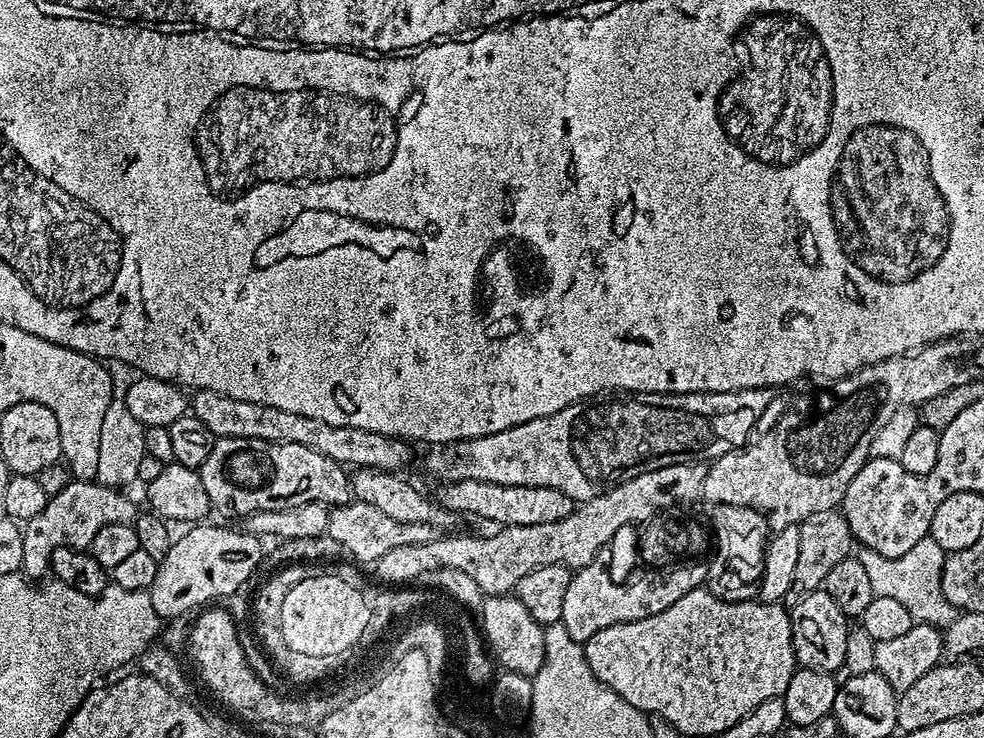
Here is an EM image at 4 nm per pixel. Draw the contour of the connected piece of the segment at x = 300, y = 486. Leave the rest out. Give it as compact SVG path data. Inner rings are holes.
M218 438L214 450L210 450L210 458L206 458L198 471L206 494L210 494L213 509L237 518L262 510L286 510L306 502L335 506L350 504L354 499L352 481L345 465L297 444L254 438Z

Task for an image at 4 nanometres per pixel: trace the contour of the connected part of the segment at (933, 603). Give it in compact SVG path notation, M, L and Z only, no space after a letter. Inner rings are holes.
M926 538L918 542L918 546L910 546L910 550L906 550L906 554L898 558L886 558L882 554L871 552L869 548L860 548L858 559L866 568L866 575L870 578L874 596L894 598L901 606L906 606L906 610L910 610L913 621L935 624L937 628L943 630L958 615L958 610L950 606L950 602L946 602L946 596L942 594L945 555L938 542Z

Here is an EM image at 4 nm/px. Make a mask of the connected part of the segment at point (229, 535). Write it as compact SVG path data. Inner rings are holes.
M200 522L195 526L189 527L187 530L175 537L170 546L170 550L166 554L166 558L160 561L160 569L158 570L158 578L154 578L150 589L150 595L154 602L156 613L162 618L168 616L184 616L187 612L195 613L197 610L203 609L205 606L211 605L219 596L232 596L252 575L256 572L256 567L260 564L260 559L265 559L266 548L264 548L259 539L251 536L246 531L232 528L219 528L213 522Z

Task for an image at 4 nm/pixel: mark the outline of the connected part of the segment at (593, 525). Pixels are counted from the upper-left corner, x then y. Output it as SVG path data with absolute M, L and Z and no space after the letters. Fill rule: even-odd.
M700 462L662 466L660 470L650 470L646 474L638 474L634 478L623 480L622 483L616 484L608 491L598 494L598 498L590 498L577 503L572 512L566 514L566 518L558 518L558 522L542 522L534 526L501 527L499 530L493 531L496 532L493 536L448 536L445 540L437 538L418 546L398 546L397 549L389 550L388 553L382 554L382 558L375 560L374 568L376 568L377 574L384 579L380 580L385 585L404 586L409 582L416 582L414 580L419 576L426 575L427 572L436 574L440 569L450 567L470 574L470 577L474 578L474 582L480 587L481 593L489 596L502 596L511 593L515 589L518 578L530 574L530 570L538 570L542 566L554 566L555 564L561 564L573 570L586 567L591 560L600 556L596 544L607 542L608 536L612 536L612 532L616 532L616 528L620 528L620 524L624 524L624 520L640 520L640 516L648 516L648 512L652 512L652 508L656 508L656 504L663 506L664 504L679 503L680 496L684 496L684 492L680 492L680 480L684 480L684 484L692 484L692 492L688 492L688 500L695 505L703 497L706 472L707 467Z

